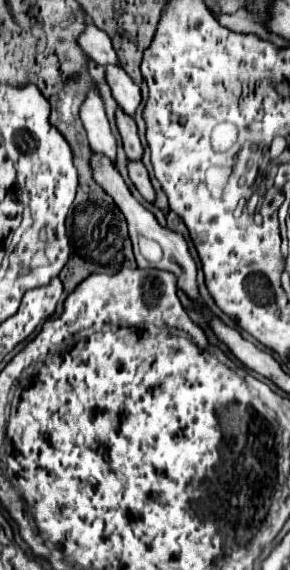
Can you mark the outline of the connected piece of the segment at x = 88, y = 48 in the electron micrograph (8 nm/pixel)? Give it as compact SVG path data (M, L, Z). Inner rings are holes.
M93 22L85 24L83 32L81 32L79 38L77 38L77 44L81 46L81 50L85 50L85 54L87 54L91 60L95 60L95 62L101 64L101 66L119 64L117 54L115 54L113 46L111 46L109 36L107 36L103 30L99 30Z

